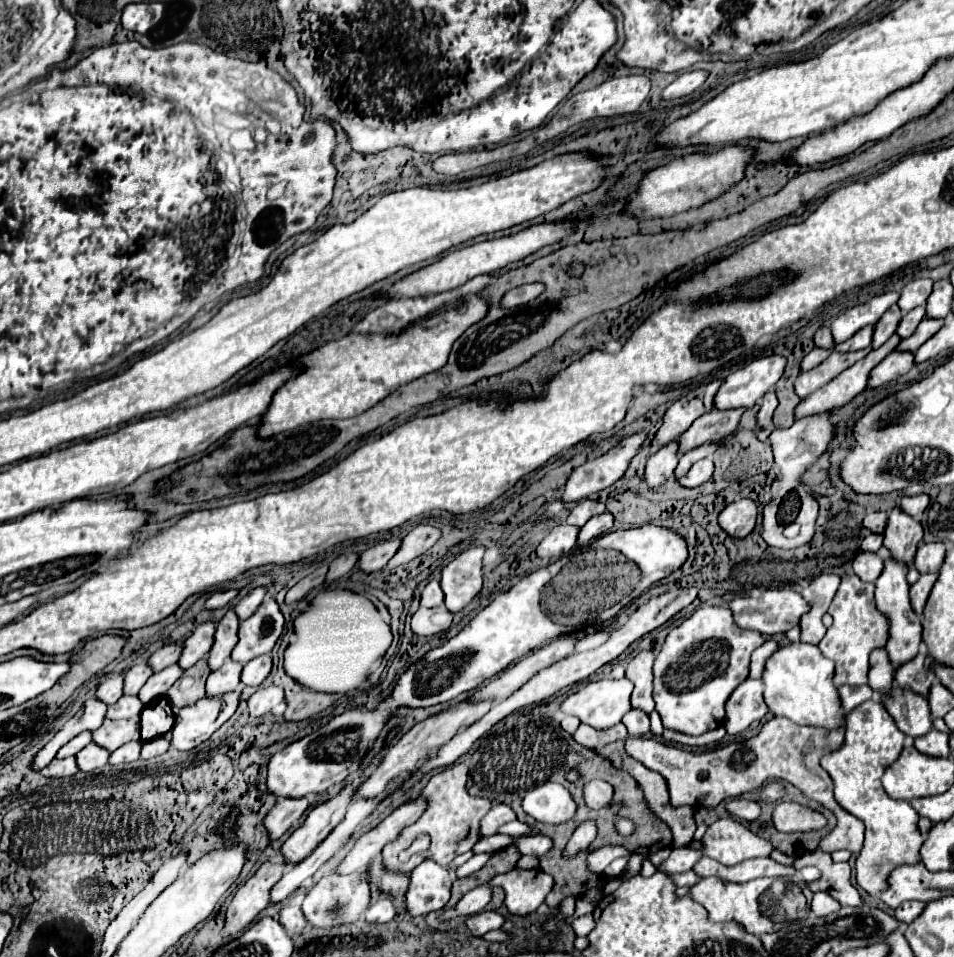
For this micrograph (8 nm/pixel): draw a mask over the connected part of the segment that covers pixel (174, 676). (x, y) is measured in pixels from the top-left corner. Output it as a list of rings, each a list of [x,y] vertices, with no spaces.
[[[171,665],[171,667],[163,669],[163,671],[159,671],[159,673],[153,673],[147,679],[147,683],[141,687],[137,697],[141,699],[143,705],[147,705],[149,701],[153,701],[157,697],[163,697],[169,691],[169,687],[181,677],[181,673],[183,673],[183,669],[179,665]]]

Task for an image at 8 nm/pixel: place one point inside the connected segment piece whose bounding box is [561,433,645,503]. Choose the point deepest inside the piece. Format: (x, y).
(591, 477)

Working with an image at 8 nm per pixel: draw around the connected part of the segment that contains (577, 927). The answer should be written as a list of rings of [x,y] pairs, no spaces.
[[[585,915],[585,917],[575,919],[571,927],[573,927],[573,931],[575,931],[575,935],[577,935],[577,937],[587,937],[587,935],[591,933],[591,929],[595,927],[595,921],[593,921],[593,917],[591,917],[591,915]]]

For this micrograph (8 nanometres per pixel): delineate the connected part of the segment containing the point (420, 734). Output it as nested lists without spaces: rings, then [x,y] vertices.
[[[465,701],[465,705],[457,705],[457,709],[451,709],[449,713],[441,713],[437,717],[429,717],[421,723],[417,723],[415,727],[411,727],[407,733],[403,733],[397,743],[389,749],[389,753],[383,757],[381,765],[375,769],[375,773],[361,783],[361,789],[357,789],[357,795],[355,797],[373,797],[373,793],[381,793],[381,789],[385,789],[385,785],[389,785],[389,781],[393,777],[399,777],[401,773],[407,773],[411,771],[419,761],[421,757],[425,757],[425,753],[429,753],[429,749],[437,749],[441,743],[447,743],[461,727],[465,725],[471,725],[475,723],[477,719],[481,719],[487,711],[491,709],[491,703],[489,701],[483,701],[481,705],[469,705]]]

